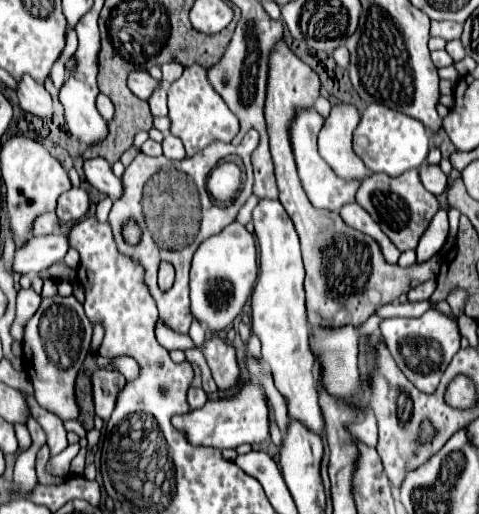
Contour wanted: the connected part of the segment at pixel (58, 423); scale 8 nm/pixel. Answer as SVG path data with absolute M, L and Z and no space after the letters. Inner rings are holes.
M25 395L25 401L27 401L29 411L33 413L33 419L45 429L47 445L49 445L49 449L51 449L51 455L61 453L61 449L67 447L67 431L65 431L65 427L63 427L63 421L61 421L57 415L41 409L41 407L37 405L37 401L35 401L33 395Z

